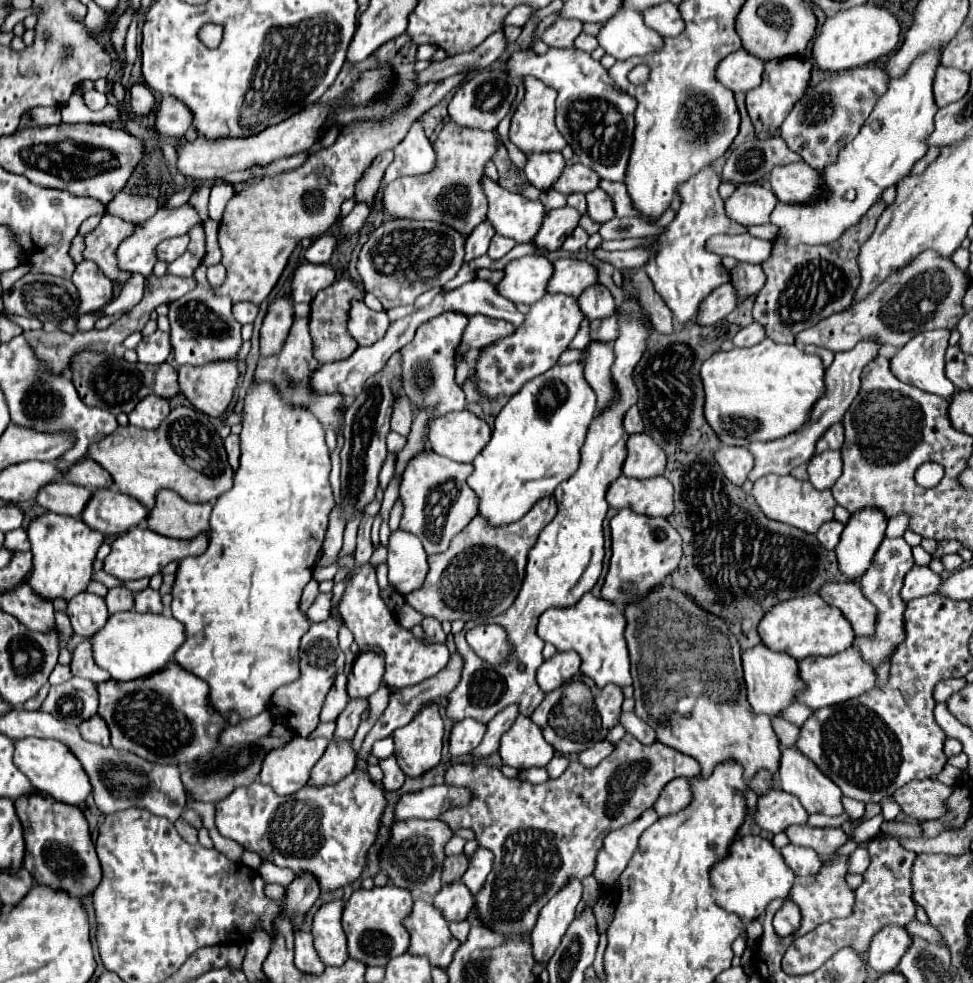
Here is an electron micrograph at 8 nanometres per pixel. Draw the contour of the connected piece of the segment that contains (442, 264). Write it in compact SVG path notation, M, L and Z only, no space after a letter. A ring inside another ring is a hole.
M388 220L378 226L364 244L358 258L358 272L364 290L372 292L386 306L408 306L430 288L444 286L462 268L466 236L442 222Z

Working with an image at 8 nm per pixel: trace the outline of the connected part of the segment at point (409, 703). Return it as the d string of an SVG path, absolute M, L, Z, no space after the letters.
M454 652L454 654L450 654L450 662L446 664L446 668L444 668L444 670L440 670L434 678L428 678L428 680L424 680L424 682L420 682L420 684L414 684L414 686L406 686L406 688L402 688L402 690L392 690L394 694L390 694L390 702L388 702L386 710L382 712L382 716L376 720L376 724L372 726L372 730L368 732L368 736L364 738L358 758L368 760L370 750L372 750L372 744L374 744L376 740L390 736L396 728L406 726L406 724L414 718L414 714L418 714L420 710L424 710L426 706L430 706L430 704L432 704L432 702L436 702L438 698L448 696L448 694L450 694L450 690L454 690L454 686L458 686L458 678L460 678L460 674L462 674L462 666L464 666L462 656L460 656L458 652Z

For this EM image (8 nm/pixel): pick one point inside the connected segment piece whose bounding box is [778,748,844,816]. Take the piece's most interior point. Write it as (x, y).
(819, 795)

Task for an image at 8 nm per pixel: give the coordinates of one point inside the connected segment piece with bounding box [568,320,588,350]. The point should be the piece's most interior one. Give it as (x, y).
(581, 339)

